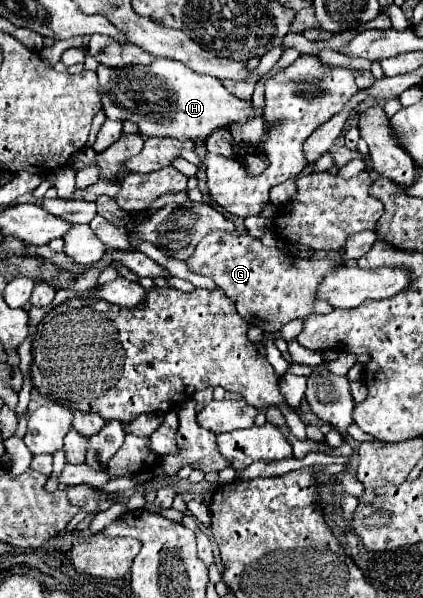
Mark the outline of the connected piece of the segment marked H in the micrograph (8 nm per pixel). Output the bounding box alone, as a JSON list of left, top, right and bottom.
[97,58,255,140]

